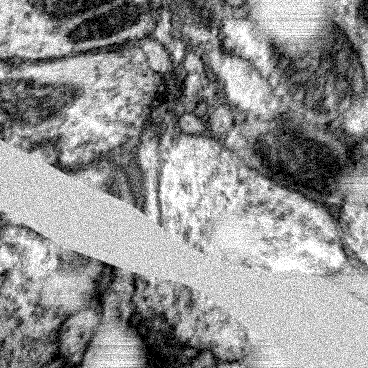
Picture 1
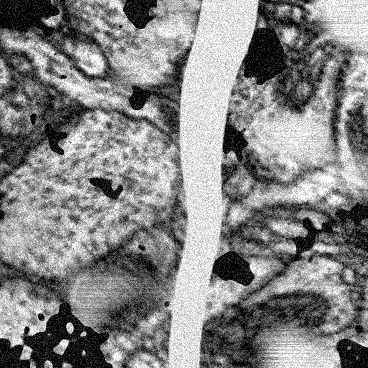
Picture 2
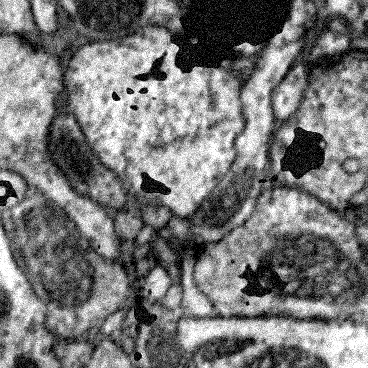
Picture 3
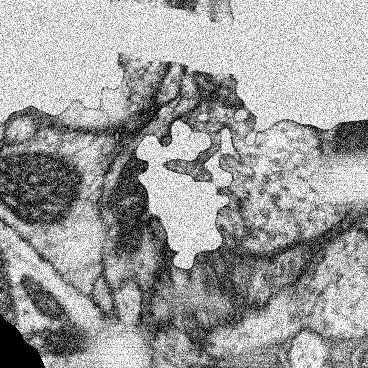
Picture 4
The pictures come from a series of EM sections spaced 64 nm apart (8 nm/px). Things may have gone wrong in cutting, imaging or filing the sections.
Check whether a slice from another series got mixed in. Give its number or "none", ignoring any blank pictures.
none

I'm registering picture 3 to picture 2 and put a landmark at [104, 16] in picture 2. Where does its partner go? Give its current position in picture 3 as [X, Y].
[333, 105]

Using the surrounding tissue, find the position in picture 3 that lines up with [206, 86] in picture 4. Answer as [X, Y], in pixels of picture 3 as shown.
[251, 67]

